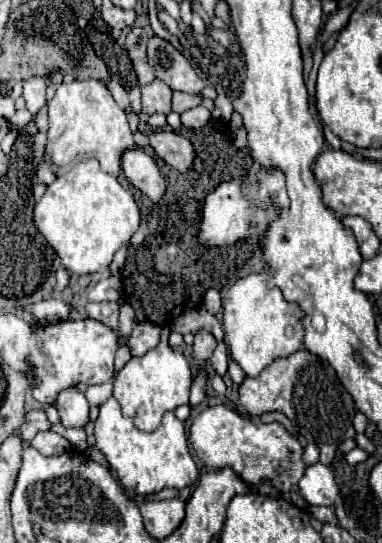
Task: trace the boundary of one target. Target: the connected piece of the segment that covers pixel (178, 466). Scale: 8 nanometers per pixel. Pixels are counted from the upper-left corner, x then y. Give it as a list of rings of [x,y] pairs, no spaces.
[[[112,396],[100,406],[94,436],[96,436],[96,448],[102,450],[110,466],[118,472],[122,486],[134,490],[138,496],[158,494],[164,488],[180,490],[188,484],[194,484],[194,480],[198,478],[196,464],[188,452],[184,424],[172,412],[164,414],[158,430],[140,432],[130,418],[122,416],[118,400]]]

